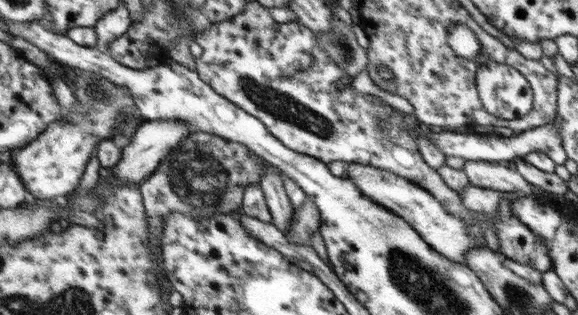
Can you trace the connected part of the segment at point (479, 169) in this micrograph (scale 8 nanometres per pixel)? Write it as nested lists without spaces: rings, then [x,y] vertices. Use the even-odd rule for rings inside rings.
[[[468,161],[464,163],[469,183],[504,193],[518,192],[522,196],[536,197],[533,193],[534,185],[527,182],[516,170],[512,170],[497,162]]]

